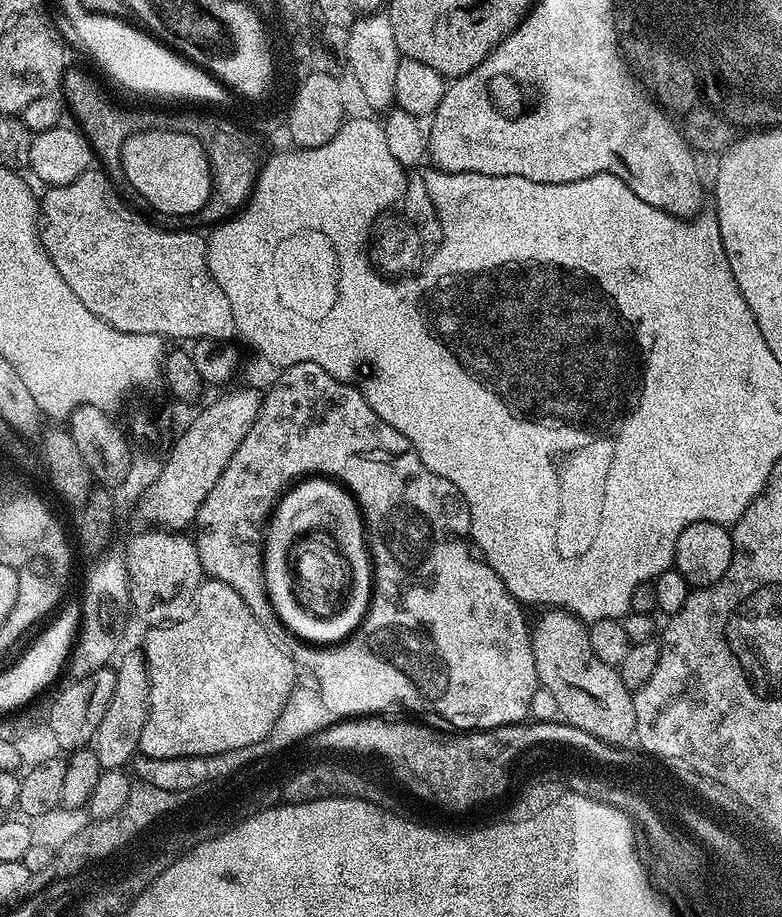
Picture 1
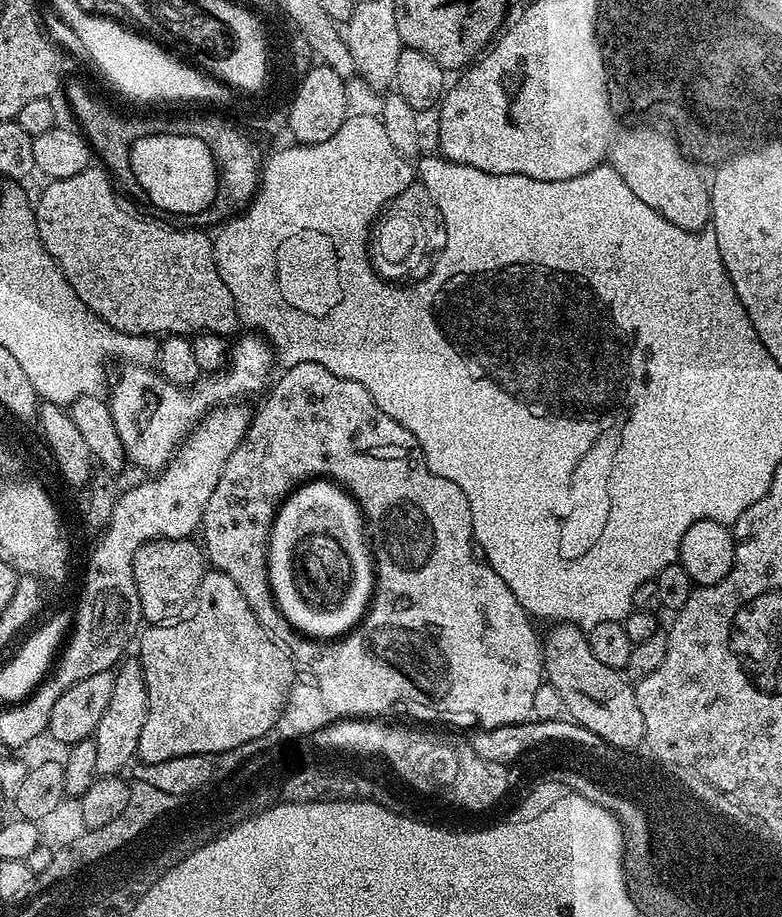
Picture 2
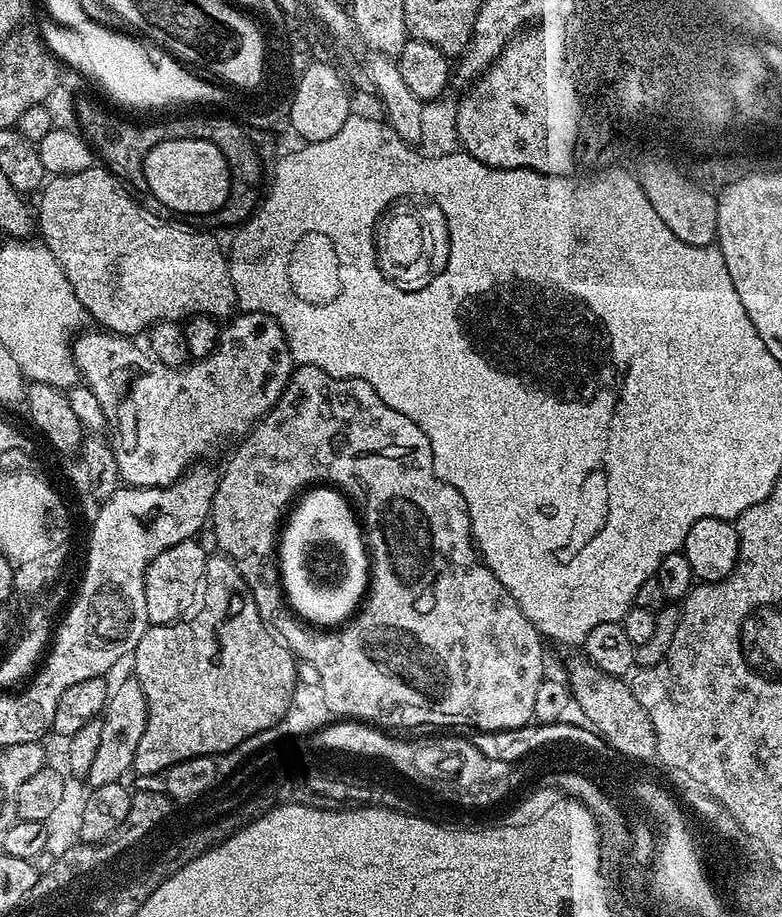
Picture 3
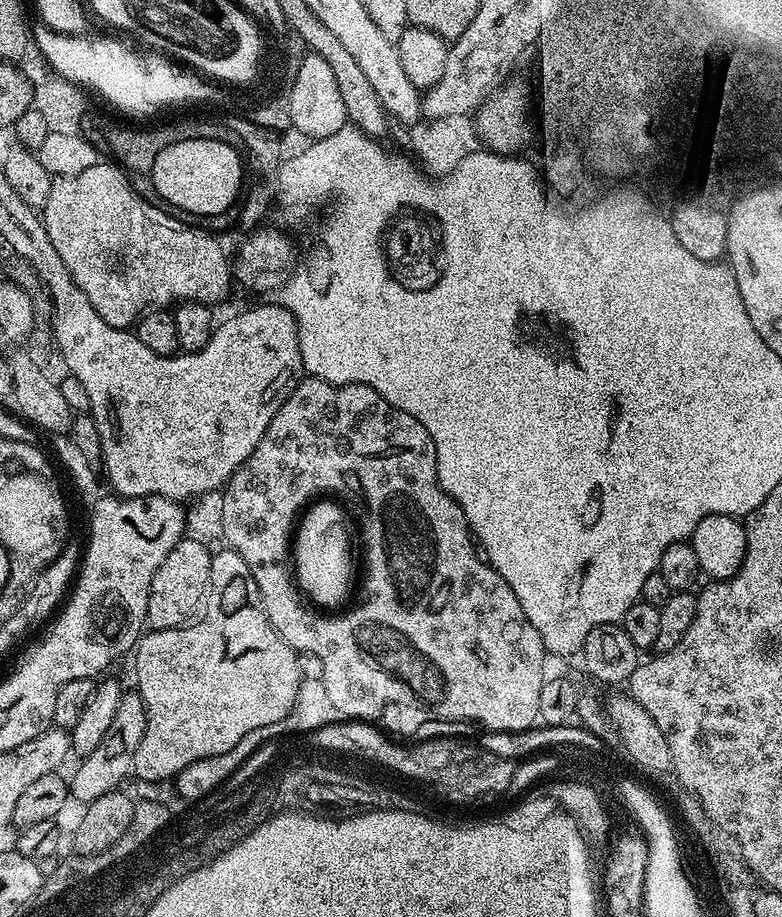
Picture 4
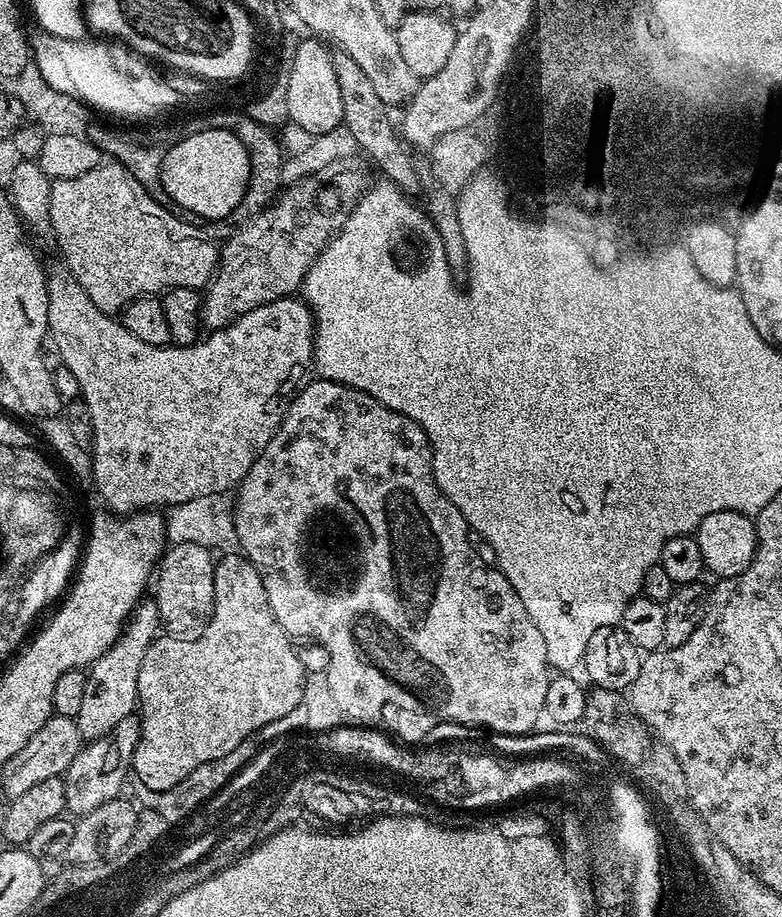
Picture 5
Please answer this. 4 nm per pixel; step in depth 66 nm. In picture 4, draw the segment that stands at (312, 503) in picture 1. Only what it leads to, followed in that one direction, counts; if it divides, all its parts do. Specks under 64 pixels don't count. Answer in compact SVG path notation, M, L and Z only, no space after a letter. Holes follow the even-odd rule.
M317 499L299 517L294 532L294 579L301 593L320 610L339 609L352 588L352 548L348 545L343 511L331 499Z

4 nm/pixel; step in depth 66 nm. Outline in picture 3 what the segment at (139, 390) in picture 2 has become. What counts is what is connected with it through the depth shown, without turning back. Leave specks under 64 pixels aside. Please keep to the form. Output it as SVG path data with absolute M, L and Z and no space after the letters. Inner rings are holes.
M240 312L233 315L223 325L216 349L206 358L192 360L182 368L171 368L158 362L129 337L118 336L107 330L88 331L81 331L72 341L76 371L83 383L94 390L102 405L114 462L120 471L119 479L133 488L170 486L197 463L198 458L203 457L200 455L215 440L225 436L226 439L235 441L247 436L278 402L294 371L290 346L283 330L276 319L264 312Z

